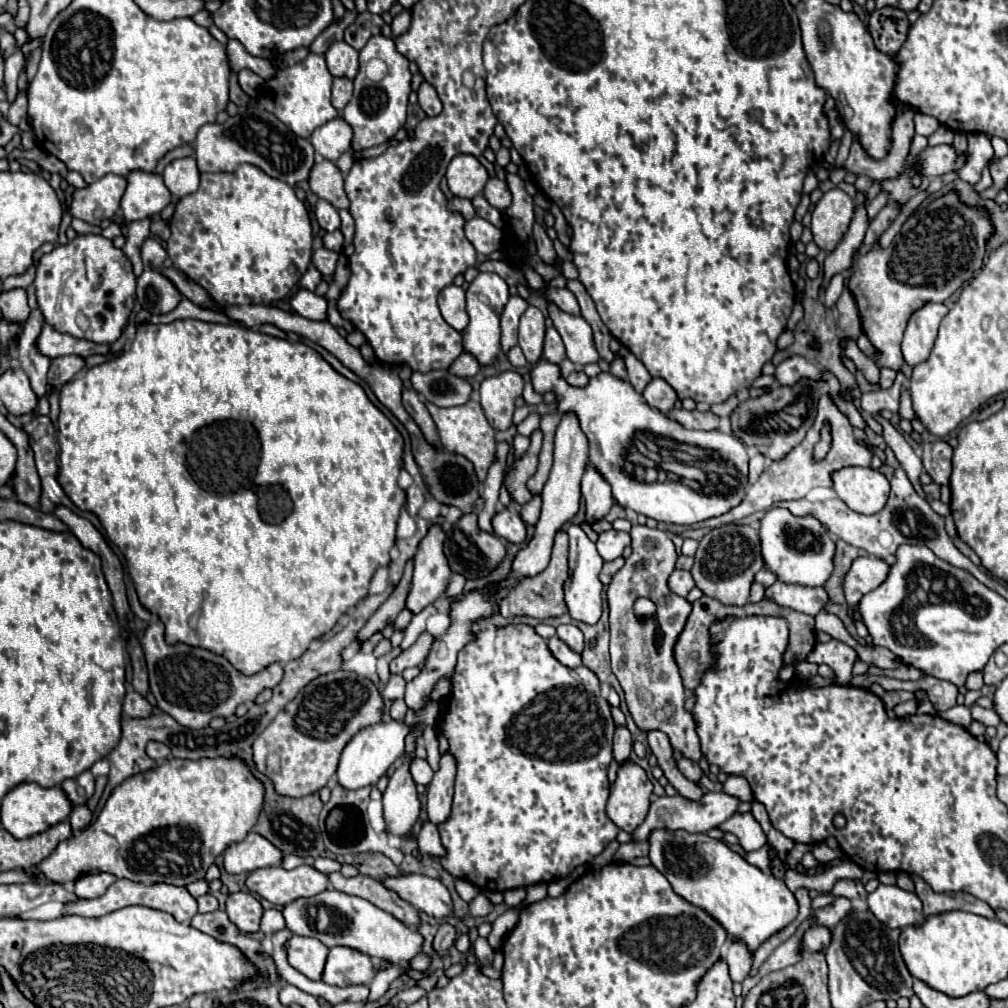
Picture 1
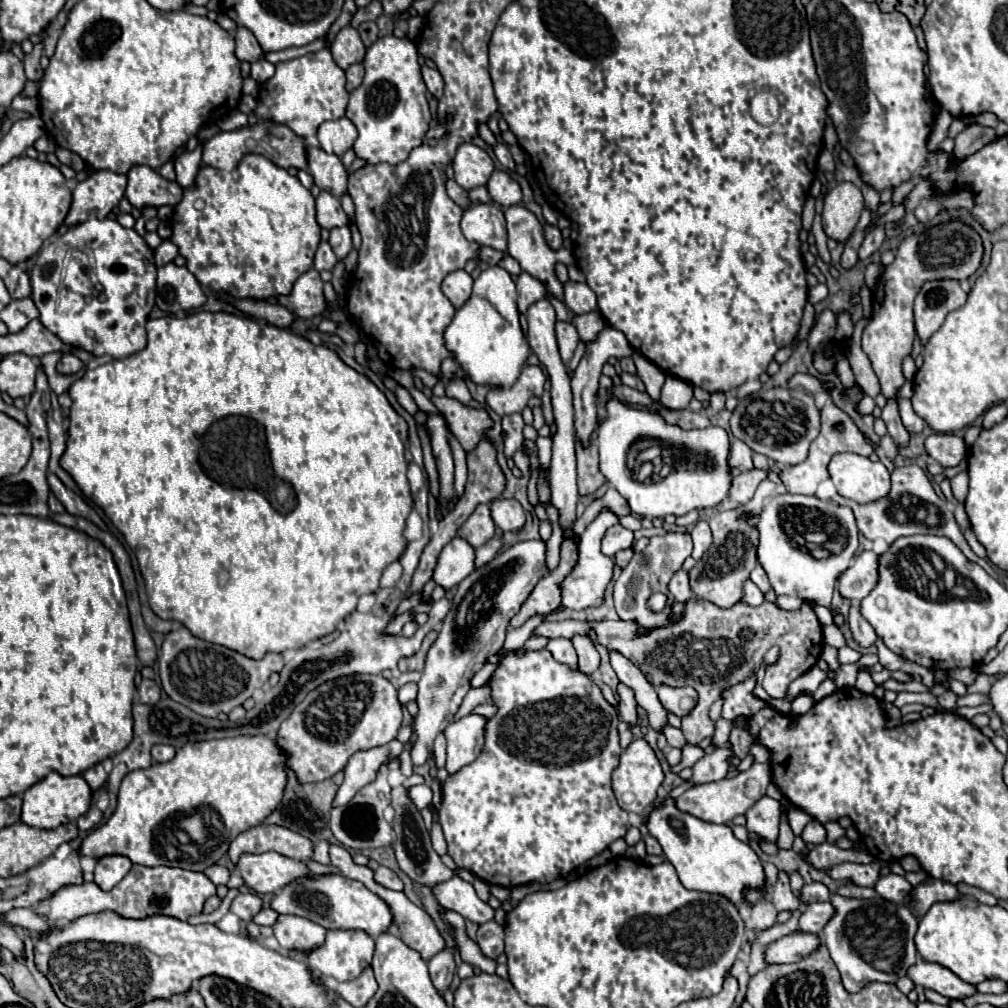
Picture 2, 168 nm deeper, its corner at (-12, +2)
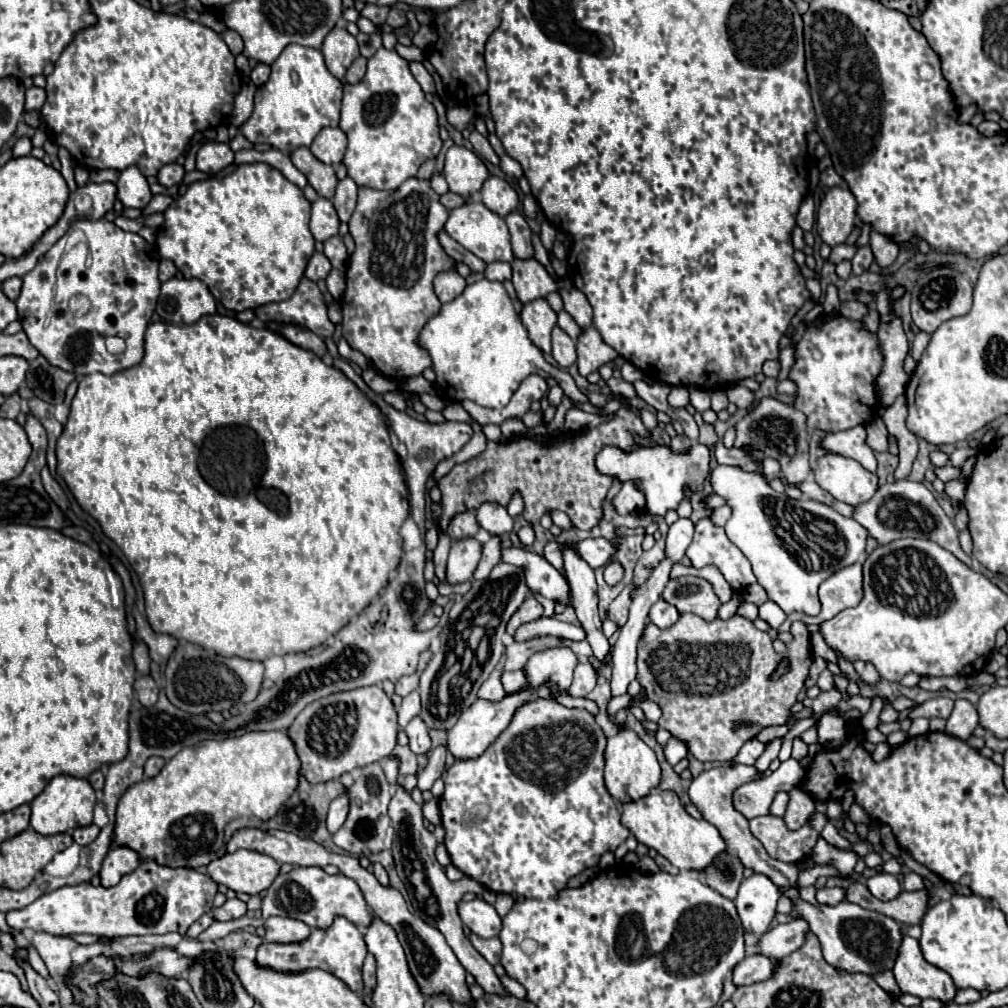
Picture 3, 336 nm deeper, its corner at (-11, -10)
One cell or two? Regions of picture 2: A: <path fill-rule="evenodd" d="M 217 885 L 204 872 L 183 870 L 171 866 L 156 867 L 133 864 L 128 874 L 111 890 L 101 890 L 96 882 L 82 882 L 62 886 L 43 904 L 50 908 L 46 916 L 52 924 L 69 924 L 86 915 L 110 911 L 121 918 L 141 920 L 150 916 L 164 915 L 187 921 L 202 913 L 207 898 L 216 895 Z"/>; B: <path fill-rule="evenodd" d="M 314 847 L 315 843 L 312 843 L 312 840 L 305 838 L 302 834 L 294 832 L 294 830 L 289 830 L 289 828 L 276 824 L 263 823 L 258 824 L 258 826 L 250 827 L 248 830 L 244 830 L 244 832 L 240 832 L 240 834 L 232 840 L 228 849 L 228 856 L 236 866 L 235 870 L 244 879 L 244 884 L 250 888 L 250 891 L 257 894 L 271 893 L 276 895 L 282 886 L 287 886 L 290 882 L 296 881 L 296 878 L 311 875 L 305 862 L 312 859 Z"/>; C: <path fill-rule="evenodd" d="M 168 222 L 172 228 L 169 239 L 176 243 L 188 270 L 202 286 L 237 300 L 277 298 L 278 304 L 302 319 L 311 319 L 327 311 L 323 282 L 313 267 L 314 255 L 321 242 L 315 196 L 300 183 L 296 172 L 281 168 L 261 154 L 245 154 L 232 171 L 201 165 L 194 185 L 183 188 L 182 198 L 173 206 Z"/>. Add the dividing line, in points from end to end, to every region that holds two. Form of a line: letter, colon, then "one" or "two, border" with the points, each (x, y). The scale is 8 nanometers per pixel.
A: one
B: two, border (304, 863), (300, 859), (275, 851), (264, 851), (242, 853), (234, 864)
C: two, border (312, 267), (307, 269), (293, 283), (289, 292), (276, 297)

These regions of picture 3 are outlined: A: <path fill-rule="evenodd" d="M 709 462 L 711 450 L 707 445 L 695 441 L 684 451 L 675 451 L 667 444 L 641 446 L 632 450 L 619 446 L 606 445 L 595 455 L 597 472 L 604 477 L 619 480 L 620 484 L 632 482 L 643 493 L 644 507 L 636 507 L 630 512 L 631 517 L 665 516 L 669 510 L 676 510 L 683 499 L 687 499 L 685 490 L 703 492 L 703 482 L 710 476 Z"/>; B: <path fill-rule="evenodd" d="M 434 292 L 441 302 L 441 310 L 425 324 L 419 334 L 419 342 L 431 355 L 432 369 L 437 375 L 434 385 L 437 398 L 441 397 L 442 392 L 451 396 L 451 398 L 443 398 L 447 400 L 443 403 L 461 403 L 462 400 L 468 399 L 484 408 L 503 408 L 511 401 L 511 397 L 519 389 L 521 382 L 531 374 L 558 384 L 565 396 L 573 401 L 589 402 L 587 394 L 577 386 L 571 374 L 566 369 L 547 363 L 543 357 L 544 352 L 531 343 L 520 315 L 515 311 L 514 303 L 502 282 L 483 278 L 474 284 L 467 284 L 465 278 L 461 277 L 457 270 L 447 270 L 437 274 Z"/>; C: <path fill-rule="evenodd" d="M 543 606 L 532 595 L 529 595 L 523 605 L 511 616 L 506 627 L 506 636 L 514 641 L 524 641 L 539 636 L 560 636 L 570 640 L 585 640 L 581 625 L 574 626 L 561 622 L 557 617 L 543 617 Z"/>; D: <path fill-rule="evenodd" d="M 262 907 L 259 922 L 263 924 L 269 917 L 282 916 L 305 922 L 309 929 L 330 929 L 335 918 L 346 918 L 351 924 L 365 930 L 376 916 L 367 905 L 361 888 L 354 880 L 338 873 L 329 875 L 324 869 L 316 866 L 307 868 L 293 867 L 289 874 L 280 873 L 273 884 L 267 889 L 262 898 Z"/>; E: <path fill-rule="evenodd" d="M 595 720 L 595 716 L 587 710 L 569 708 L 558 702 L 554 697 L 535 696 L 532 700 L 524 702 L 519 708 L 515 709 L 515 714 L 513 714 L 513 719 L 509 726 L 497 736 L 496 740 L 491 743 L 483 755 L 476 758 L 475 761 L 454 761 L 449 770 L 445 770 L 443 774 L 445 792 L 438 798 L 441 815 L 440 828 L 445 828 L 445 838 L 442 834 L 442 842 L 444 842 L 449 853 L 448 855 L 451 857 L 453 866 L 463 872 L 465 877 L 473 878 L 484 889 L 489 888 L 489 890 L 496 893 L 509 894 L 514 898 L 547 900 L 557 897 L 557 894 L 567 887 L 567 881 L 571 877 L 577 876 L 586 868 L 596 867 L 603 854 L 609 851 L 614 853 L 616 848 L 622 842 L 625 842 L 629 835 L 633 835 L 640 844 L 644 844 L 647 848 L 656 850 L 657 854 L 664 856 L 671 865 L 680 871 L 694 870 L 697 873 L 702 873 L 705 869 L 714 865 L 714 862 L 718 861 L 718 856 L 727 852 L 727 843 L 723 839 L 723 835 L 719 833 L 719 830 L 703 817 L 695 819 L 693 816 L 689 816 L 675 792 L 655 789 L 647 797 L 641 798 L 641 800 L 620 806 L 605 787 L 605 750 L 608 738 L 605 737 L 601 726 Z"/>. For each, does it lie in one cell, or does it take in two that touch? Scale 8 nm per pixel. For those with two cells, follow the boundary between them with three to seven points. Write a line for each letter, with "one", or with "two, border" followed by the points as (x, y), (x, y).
A: one
B: two, border (468, 284), (456, 297), (441, 304)
C: two, border (542, 617), (522, 624), (514, 632), (512, 639)
D: one
E: two, border (621, 806), (620, 821), (631, 834)

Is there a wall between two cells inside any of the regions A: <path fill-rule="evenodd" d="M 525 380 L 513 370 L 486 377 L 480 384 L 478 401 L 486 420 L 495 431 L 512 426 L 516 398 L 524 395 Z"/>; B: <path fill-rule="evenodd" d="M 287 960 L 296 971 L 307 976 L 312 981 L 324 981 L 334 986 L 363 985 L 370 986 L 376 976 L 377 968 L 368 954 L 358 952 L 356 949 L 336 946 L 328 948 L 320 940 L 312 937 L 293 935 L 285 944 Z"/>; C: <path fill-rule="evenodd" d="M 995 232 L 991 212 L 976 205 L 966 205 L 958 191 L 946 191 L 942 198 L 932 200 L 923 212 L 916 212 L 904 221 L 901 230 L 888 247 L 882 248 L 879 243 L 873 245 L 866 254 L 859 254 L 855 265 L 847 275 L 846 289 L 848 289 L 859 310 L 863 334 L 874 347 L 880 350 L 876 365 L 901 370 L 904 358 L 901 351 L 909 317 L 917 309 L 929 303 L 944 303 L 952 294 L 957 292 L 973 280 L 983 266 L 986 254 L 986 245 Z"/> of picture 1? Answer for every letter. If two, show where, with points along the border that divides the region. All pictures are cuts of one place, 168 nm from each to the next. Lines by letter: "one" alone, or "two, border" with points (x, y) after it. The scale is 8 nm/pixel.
A: one
B: two, border (329, 948), (324, 961), (323, 973), (321, 975), (322, 980)
C: one

